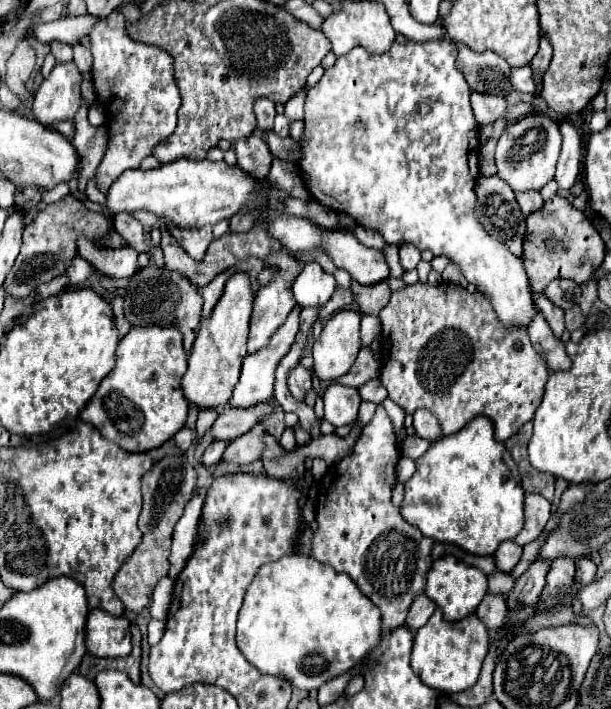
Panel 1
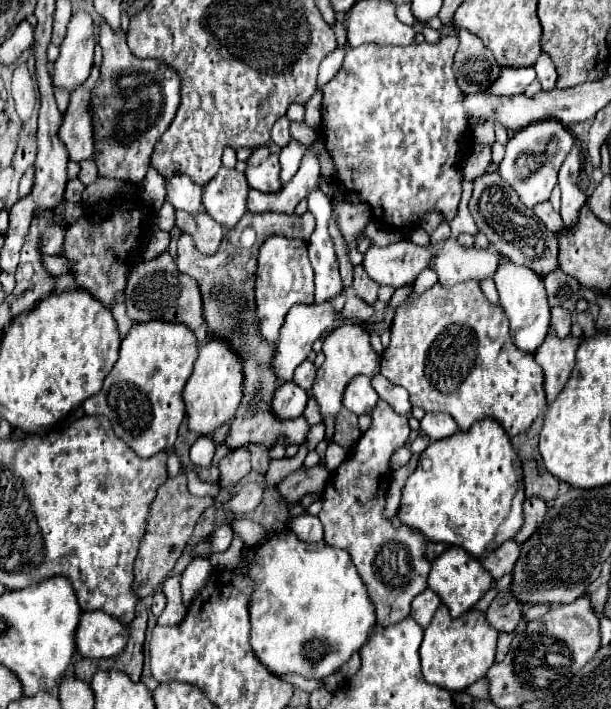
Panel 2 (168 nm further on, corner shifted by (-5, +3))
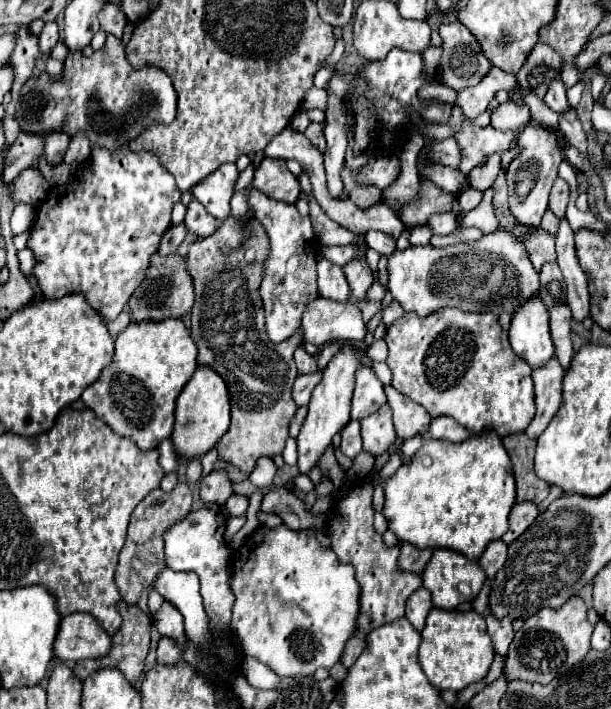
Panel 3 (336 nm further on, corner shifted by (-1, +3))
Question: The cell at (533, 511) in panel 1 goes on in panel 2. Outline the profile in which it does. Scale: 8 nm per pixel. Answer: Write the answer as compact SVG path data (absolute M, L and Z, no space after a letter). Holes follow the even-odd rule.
M531 497L531 499L525 499L523 503L523 527L519 529L519 533L513 537L515 543L523 543L531 537L531 533L543 523L543 517L547 513L547 503L539 497Z

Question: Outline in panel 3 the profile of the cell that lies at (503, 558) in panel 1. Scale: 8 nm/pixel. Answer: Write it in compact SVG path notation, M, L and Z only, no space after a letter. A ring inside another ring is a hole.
M501 539L487 545L485 553L479 557L479 565L483 567L489 579L495 577L495 573L505 565L505 561L507 561L507 545Z

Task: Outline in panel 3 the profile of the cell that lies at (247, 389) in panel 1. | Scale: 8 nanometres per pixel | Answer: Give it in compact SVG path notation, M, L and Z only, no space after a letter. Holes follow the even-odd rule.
M317 297L305 309L299 329L303 345L313 343L317 347L331 341L361 341L367 333L361 311L353 301L331 301L323 297Z

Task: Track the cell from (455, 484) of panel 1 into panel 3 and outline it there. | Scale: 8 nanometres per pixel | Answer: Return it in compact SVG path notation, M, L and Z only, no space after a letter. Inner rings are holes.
M487 431L481 435L473 435L461 443L437 441L429 439L425 445L413 455L409 465L397 469L397 473L385 485L385 507L383 515L389 521L389 529L397 535L399 541L413 543L415 547L447 547L467 555L469 559L479 559L485 547L501 539L509 529L507 517L515 503L515 477L511 469L509 455L495 435L495 431Z

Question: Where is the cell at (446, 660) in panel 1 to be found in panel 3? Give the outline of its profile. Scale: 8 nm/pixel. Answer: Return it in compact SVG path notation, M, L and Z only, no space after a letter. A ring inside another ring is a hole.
M433 607L421 637L419 663L429 683L439 691L461 691L463 687L483 679L493 663L495 649L485 629L485 617L475 611L441 611Z

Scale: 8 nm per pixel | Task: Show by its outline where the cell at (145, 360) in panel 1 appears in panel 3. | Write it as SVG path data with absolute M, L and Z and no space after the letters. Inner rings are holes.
M181 319L131 323L115 341L113 363L101 371L101 377L91 387L85 389L81 399L117 435L131 439L141 451L149 451L155 449L163 439L171 437L175 399L181 393L183 385L191 379L195 369L197 369L197 347Z

